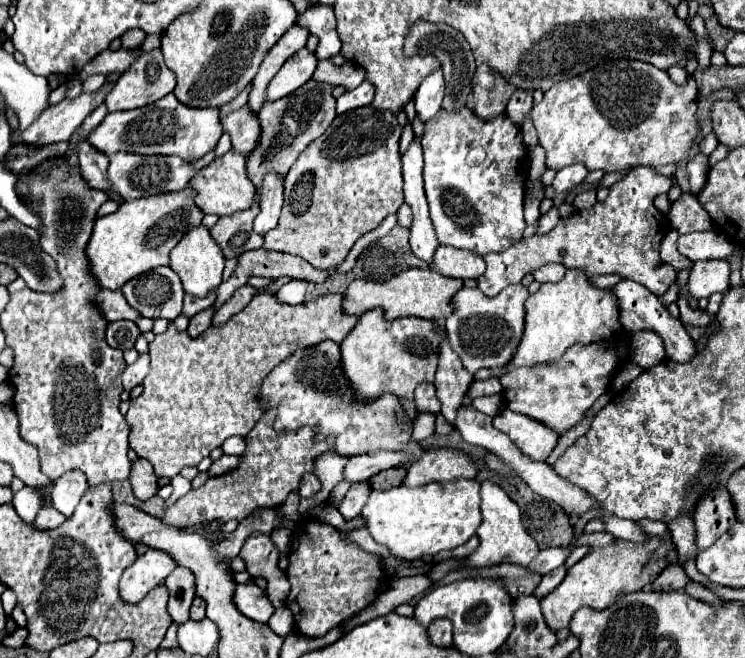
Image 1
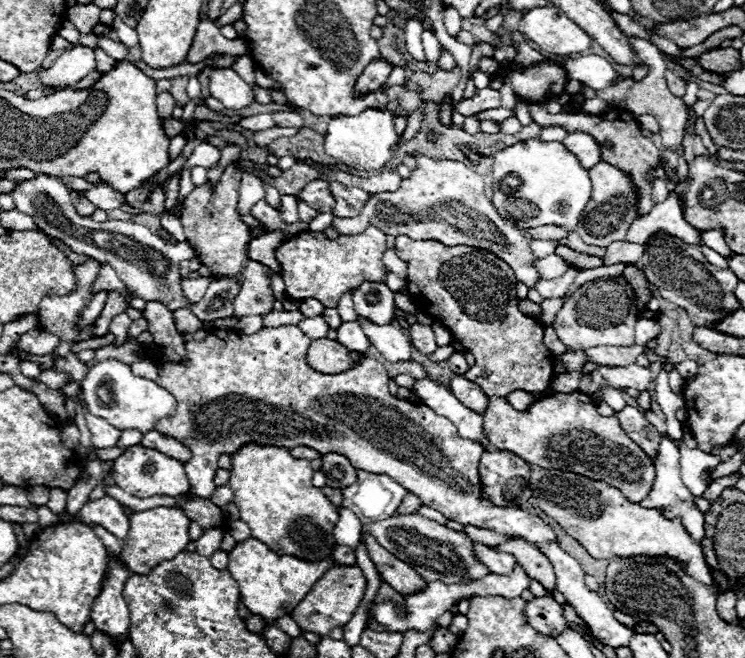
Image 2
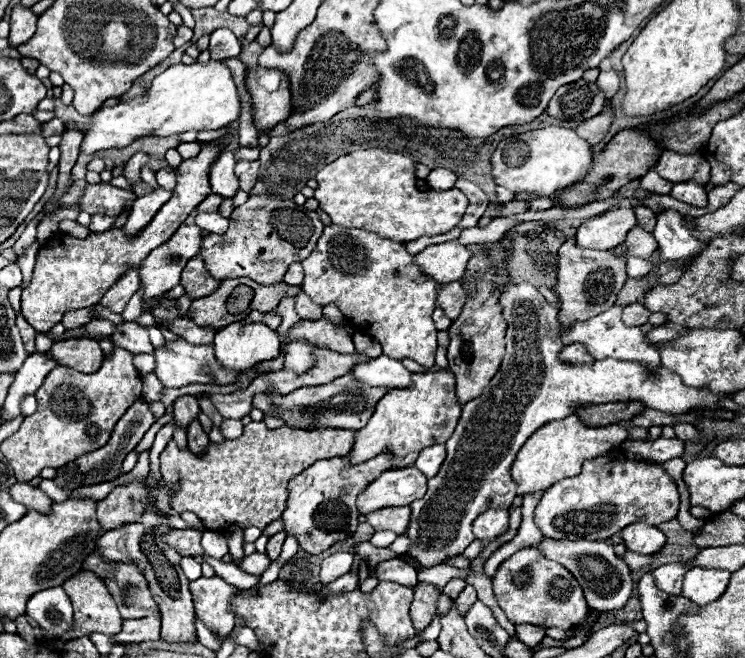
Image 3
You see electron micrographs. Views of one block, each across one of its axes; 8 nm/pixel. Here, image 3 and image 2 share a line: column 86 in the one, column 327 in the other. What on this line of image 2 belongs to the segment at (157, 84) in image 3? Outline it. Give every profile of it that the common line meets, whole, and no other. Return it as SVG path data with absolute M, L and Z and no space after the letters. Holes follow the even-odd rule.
M390 102L386 106L386 110L380 110L380 108L366 108L364 112L360 112L358 116L332 116L332 120L328 122L328 130L324 134L324 150L328 156L356 168L356 170L362 170L362 172L376 172L380 168L384 168L384 164L394 156L394 142L398 138L396 130L394 130L394 124L392 124L392 110L396 108L394 102Z

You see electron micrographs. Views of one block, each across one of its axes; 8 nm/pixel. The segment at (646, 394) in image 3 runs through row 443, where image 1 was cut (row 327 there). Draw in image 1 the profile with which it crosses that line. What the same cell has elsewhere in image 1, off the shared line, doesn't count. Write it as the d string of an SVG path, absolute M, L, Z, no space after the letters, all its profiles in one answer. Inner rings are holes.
M519 283L507 286L494 298L484 295L478 288L462 288L454 296L456 310L446 318L448 342L468 372L476 374L482 368L502 372L502 368L510 364L522 340L529 295L528 288Z

